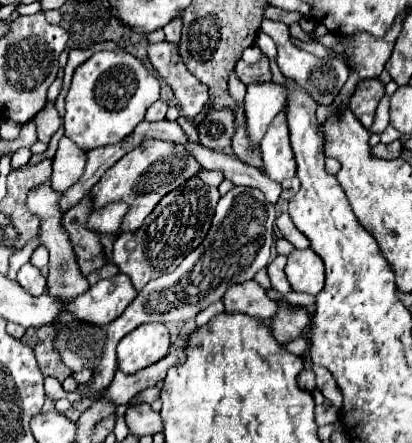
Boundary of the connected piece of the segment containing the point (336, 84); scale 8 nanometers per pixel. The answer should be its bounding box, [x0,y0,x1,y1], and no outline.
[261,20,349,104]

